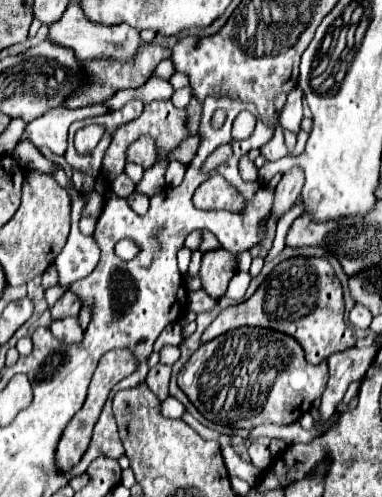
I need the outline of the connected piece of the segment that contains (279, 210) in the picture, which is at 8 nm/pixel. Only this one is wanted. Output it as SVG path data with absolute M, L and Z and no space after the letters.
M294 168L290 172L286 172L282 176L282 180L278 182L276 186L276 192L274 192L274 206L272 206L272 216L276 216L276 220L286 214L286 210L290 210L296 200L298 200L298 194L304 186L304 178L302 178L302 170Z

